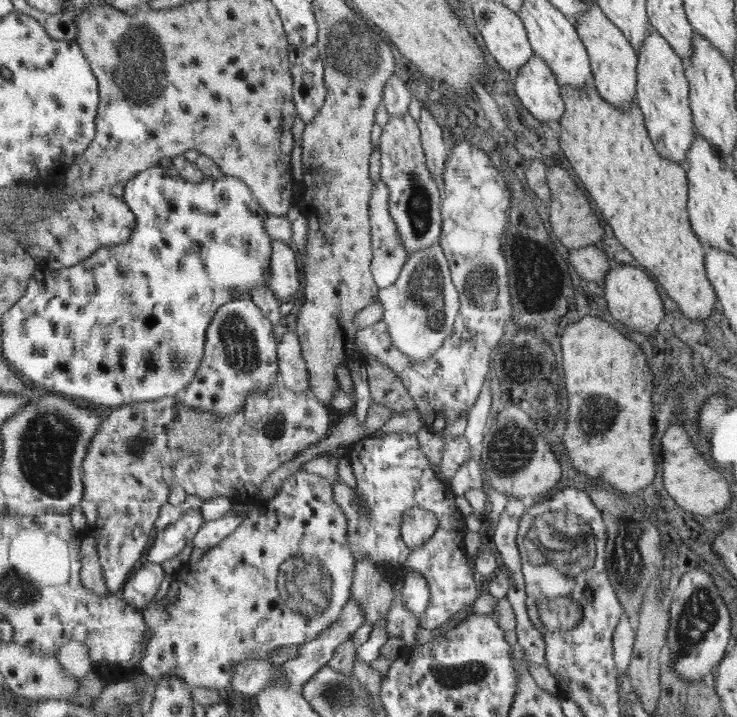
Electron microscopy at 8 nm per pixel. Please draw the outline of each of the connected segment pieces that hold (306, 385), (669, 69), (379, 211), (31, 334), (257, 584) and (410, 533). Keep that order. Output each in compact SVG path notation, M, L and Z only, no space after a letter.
M287 331L279 342L280 379L288 388L299 394L311 390L308 366L299 335Z
M651 28L643 51L638 53L638 95L636 100L646 117L650 137L659 148L659 156L686 168L686 154L693 140L690 102L687 100L687 79L683 76L679 56L667 45L665 38Z
M382 179L375 183L374 195L370 200L370 219L372 244L374 246L374 260L372 263L372 272L378 286L387 288L393 286L401 276L401 271L405 263L410 258L410 253L403 246L403 236L399 234L399 226L395 224L395 218L391 216L391 195L390 189Z
M159 166L140 172L132 181L126 183L123 198L130 204L131 211L137 215L135 236L125 244L113 244L99 248L93 256L71 268L56 269L40 267L34 272L28 284L28 293L23 296L3 319L3 356L13 365L13 369L30 383L45 386L51 392L61 392L61 396L81 398L98 406L98 410L109 407L122 407L132 403L146 403L166 397L178 398L190 387L203 366L206 354L207 329L219 312L219 307L233 299L241 299L256 286L269 286L271 279L271 255L274 254L274 241L267 232L269 212L255 198L251 188L239 178L223 176L219 179L207 178L201 184L185 181L180 176L169 178Z
M299 470L288 477L274 497L255 501L255 505L249 510L247 518L233 534L230 534L216 547L207 550L197 562L187 563L176 569L166 595L144 610L146 625L151 628L152 632L149 647L147 647L143 663L139 668L143 668L149 674L149 677L154 679L179 674L179 676L185 678L187 684L193 682L197 686L225 688L225 686L232 686L235 680L234 666L236 664L242 664L246 660L267 660L271 650L275 652L278 648L289 646L289 644L300 646L319 638L323 631L327 630L333 623L338 622L343 609L352 597L356 560L353 550L351 550L351 544L347 541L350 527L348 522L345 510L341 510L335 502L331 480L303 470Z
M413 507L405 514L402 538L411 548L417 548L430 542L439 528L437 513L423 509L423 507Z

